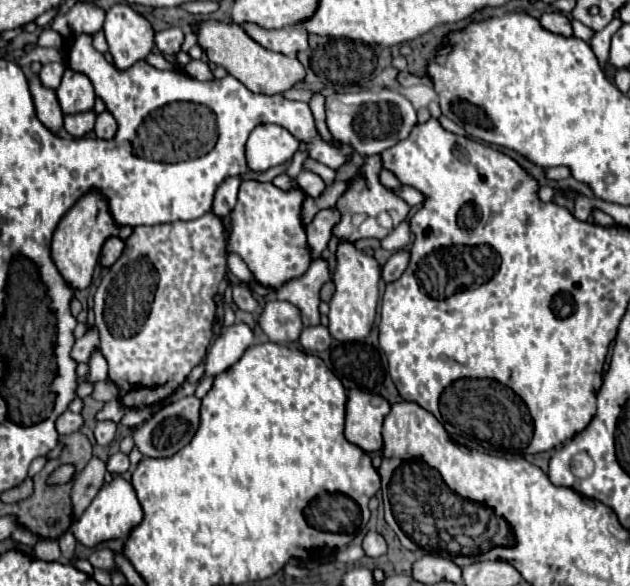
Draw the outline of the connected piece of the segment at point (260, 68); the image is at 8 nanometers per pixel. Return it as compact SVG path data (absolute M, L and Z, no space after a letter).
M208 21L200 23L198 27L200 47L206 51L210 63L224 67L232 77L242 81L250 91L262 93L262 95L278 95L292 89L296 83L304 81L306 69L296 57L286 57L282 53L274 53L258 45L240 25L234 23L220 23L220 21Z

